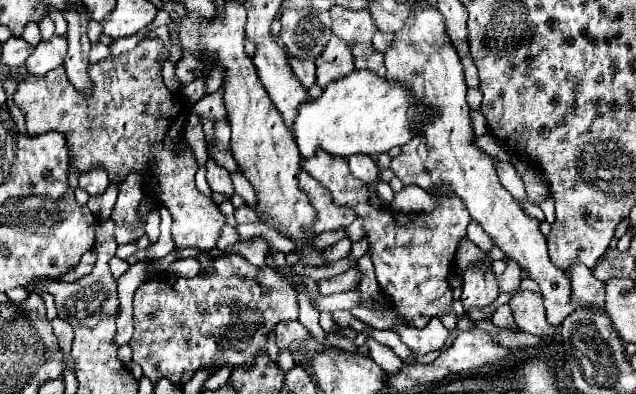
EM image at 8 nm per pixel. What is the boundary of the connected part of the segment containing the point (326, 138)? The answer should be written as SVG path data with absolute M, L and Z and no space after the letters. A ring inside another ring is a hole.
M353 71L331 81L321 97L301 103L293 121L293 135L301 157L313 157L317 149L327 149L327 153L339 157L355 153L377 157L395 145L405 145L417 133L417 125L425 115L427 109L415 105L411 93L401 85L391 85L373 71Z

